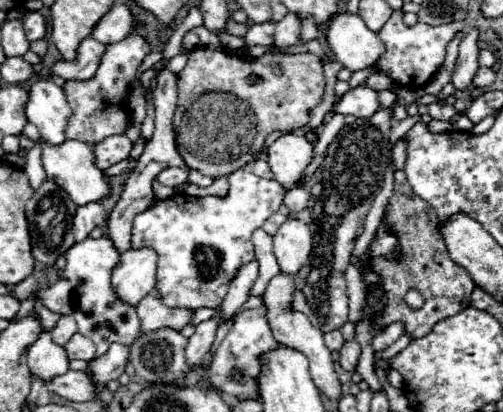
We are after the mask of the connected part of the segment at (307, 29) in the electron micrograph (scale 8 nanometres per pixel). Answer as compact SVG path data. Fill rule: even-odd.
M304 18L304 22L302 22L302 38L308 42L308 40L316 38L316 34L318 34L318 26L316 26L314 18Z

